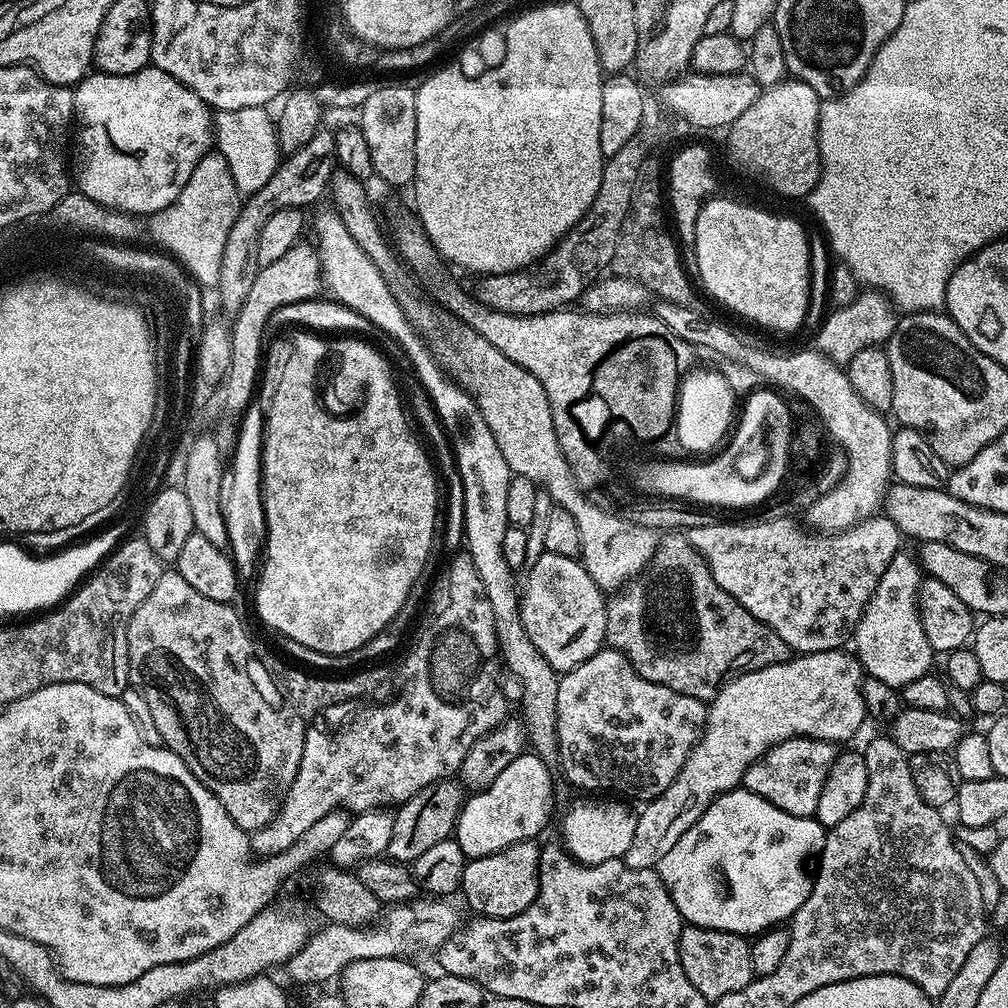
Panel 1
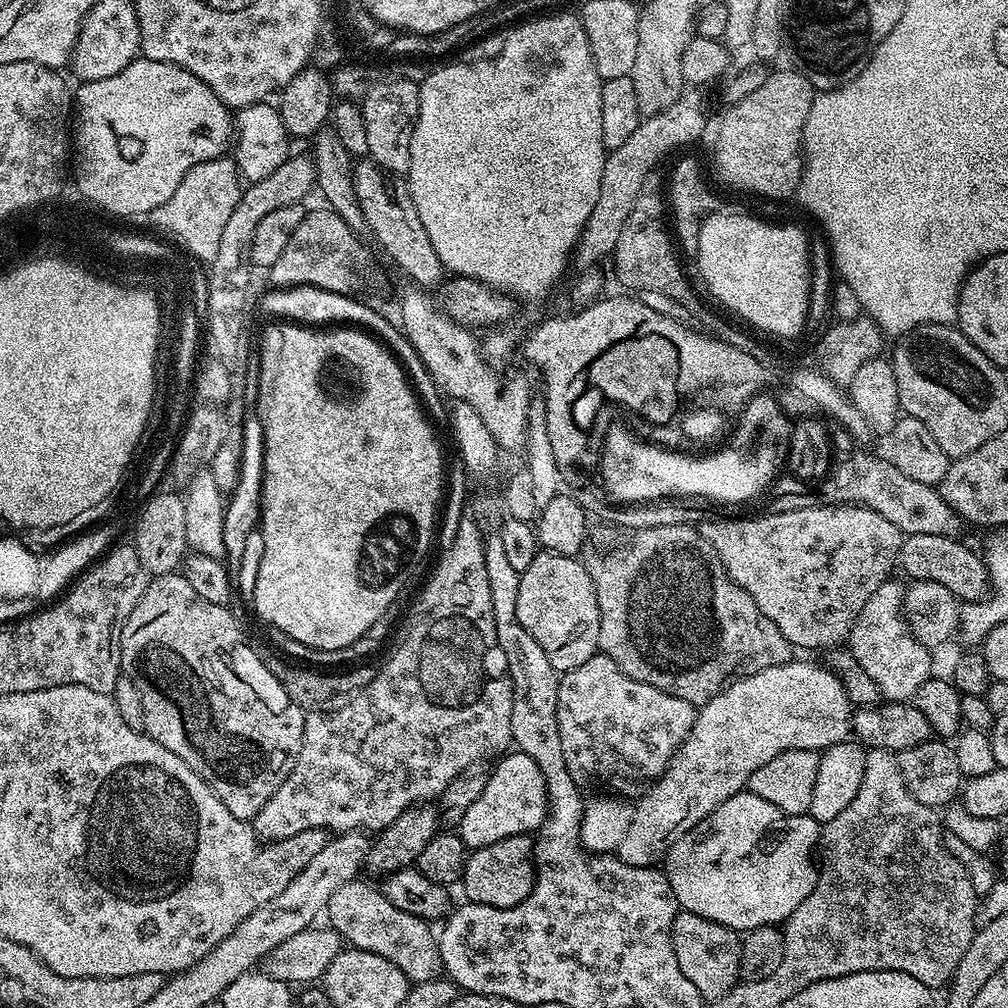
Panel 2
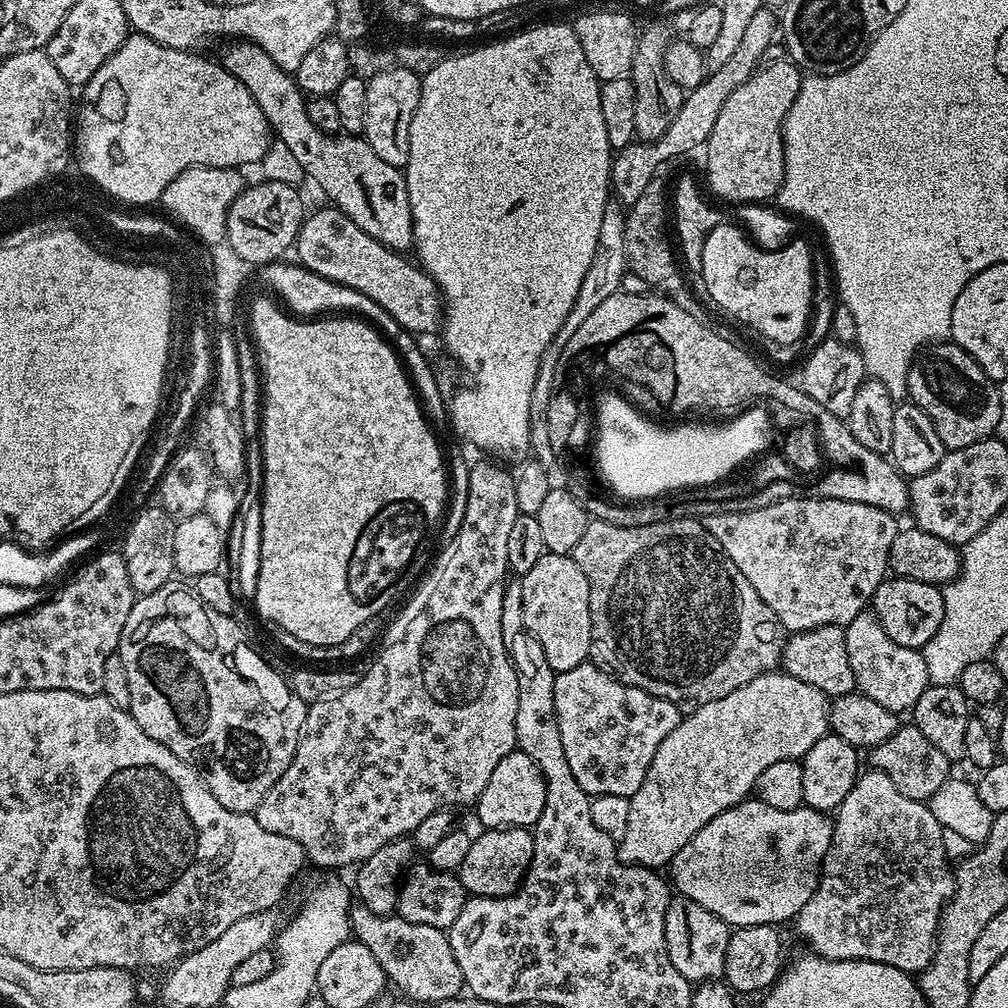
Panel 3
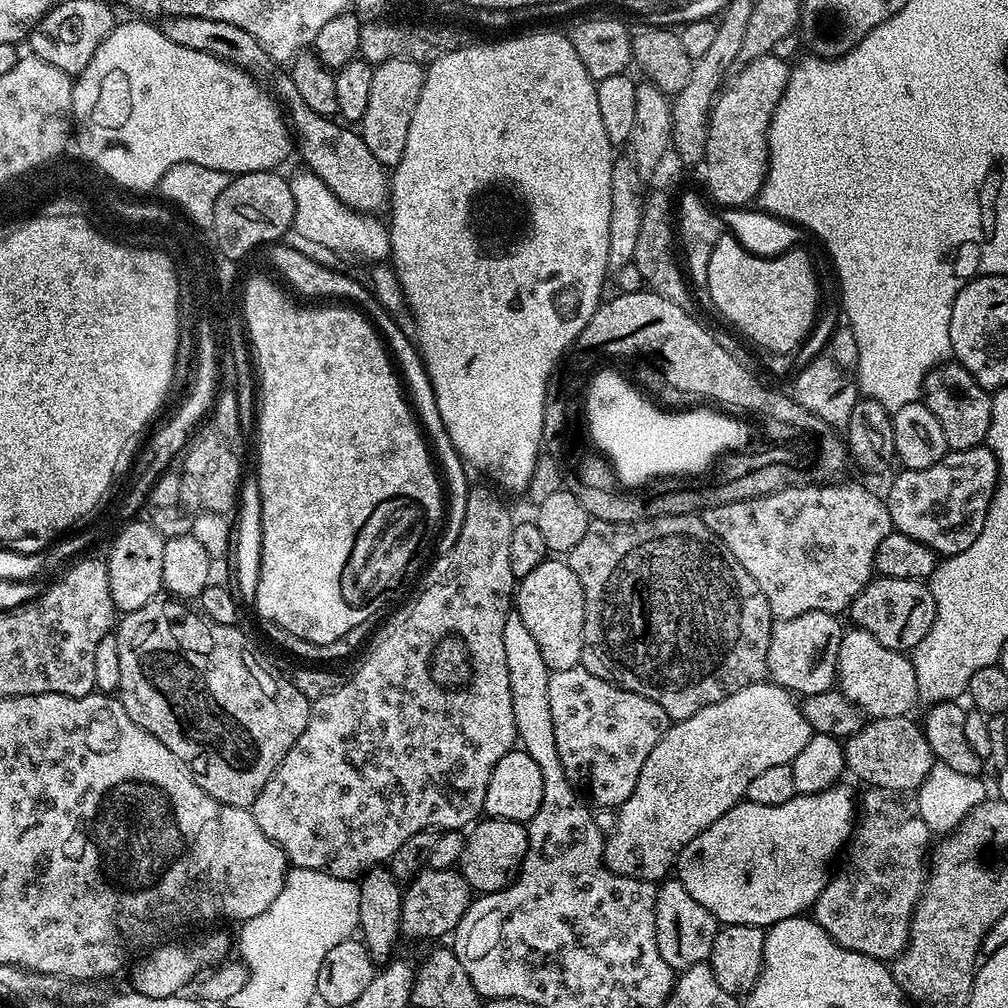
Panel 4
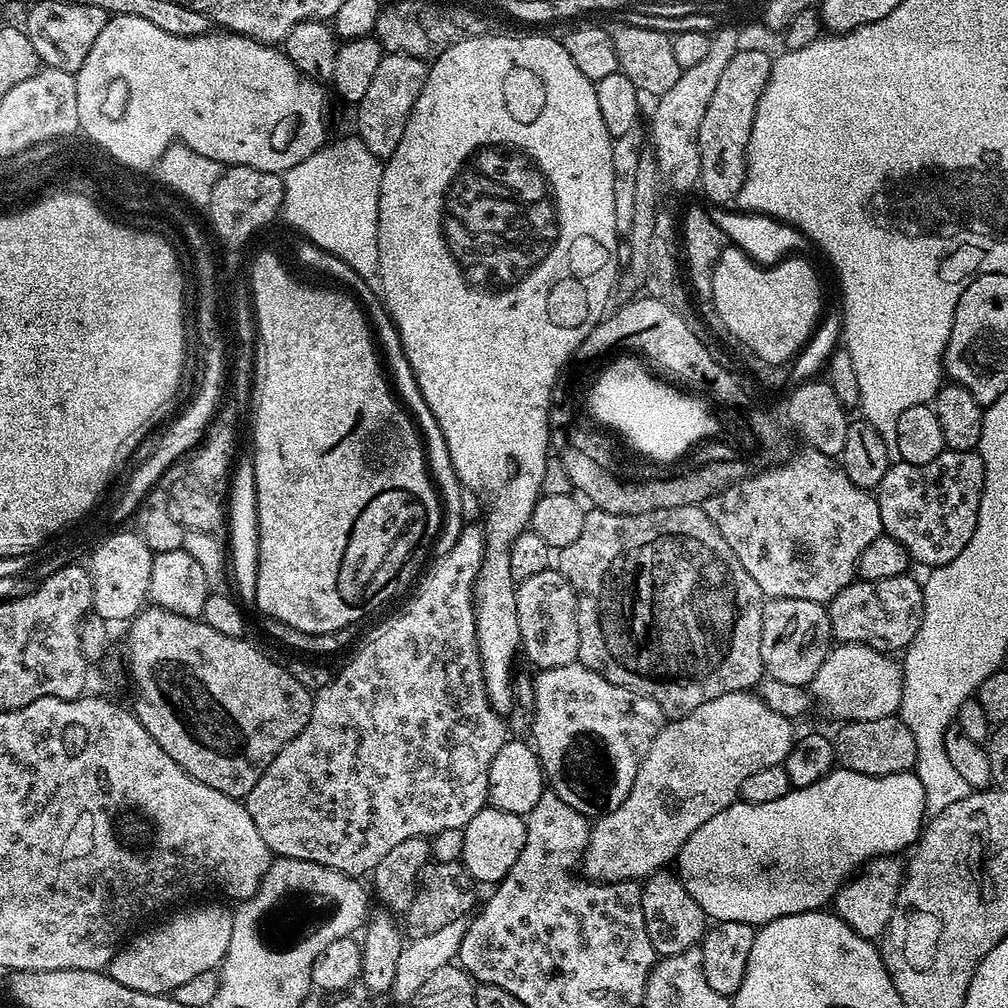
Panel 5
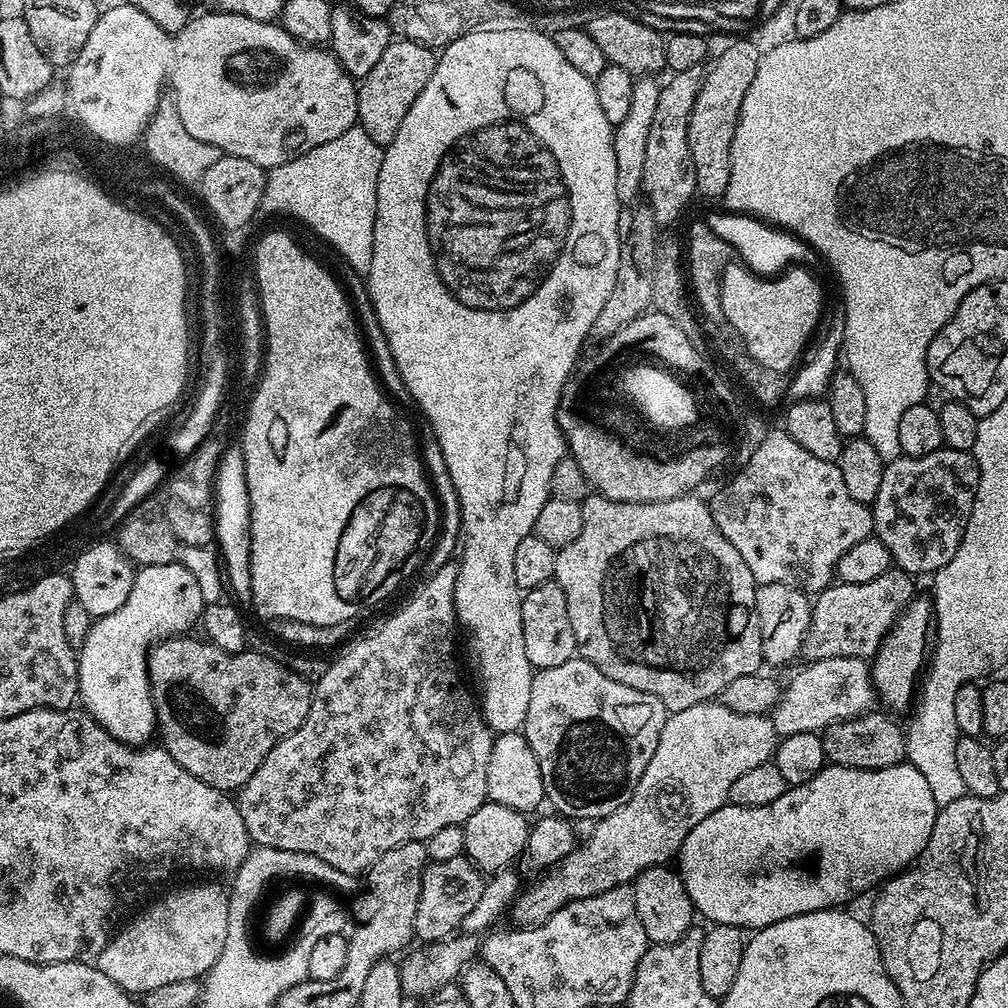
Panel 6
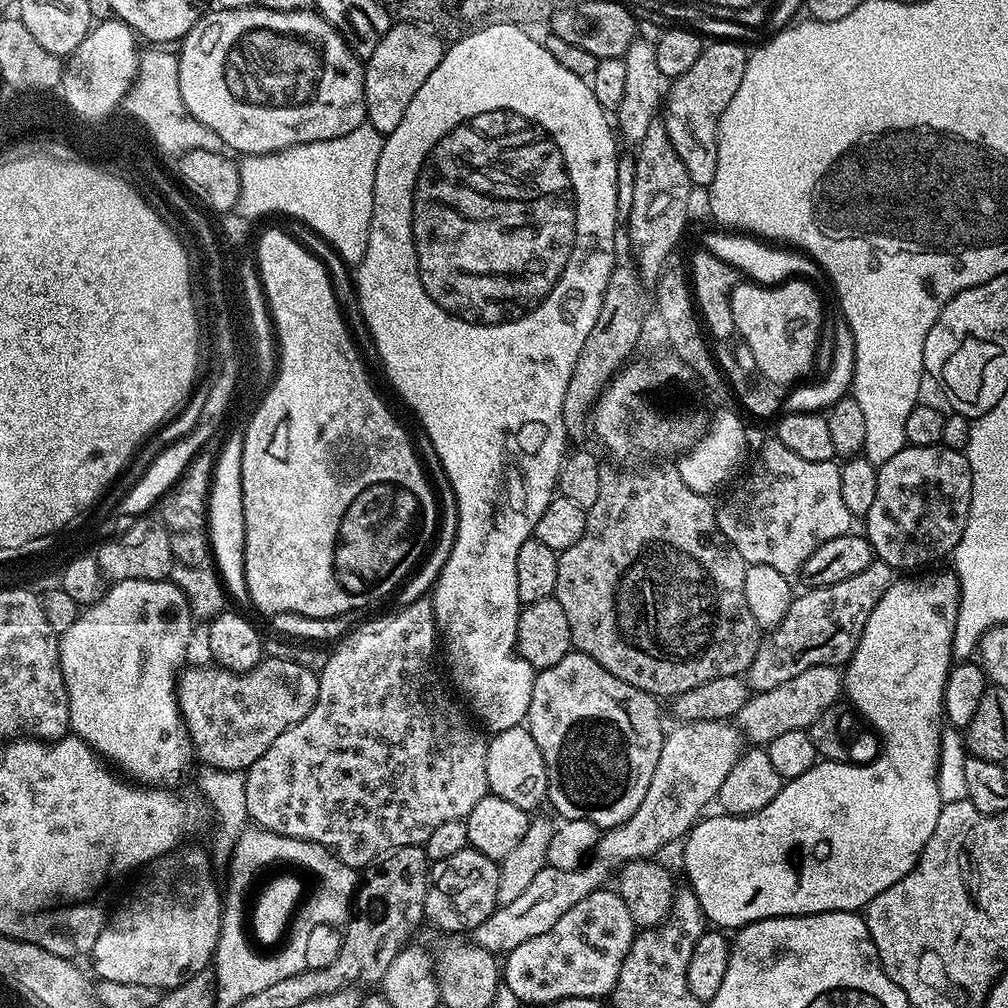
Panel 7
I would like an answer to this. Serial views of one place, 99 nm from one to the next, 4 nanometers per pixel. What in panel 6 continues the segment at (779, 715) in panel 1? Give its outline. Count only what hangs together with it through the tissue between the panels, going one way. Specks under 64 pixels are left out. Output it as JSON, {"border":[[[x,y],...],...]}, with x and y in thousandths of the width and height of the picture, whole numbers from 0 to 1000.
{"border":[[[713,696],[666,707],[661,720],[657,720],[653,744],[649,744],[649,752],[645,752],[645,760],[641,760],[633,774],[625,796],[594,814],[591,826],[576,841],[574,838],[563,846],[556,855],[560,857],[548,859],[553,861],[546,862],[537,873],[530,874],[525,881],[523,878],[513,888],[506,901],[511,916],[537,917],[565,895],[622,878],[634,865],[662,858],[663,852],[668,852],[679,838],[681,827],[696,812],[723,797],[724,780],[740,764],[767,753],[771,737],[765,713],[732,708]]]}

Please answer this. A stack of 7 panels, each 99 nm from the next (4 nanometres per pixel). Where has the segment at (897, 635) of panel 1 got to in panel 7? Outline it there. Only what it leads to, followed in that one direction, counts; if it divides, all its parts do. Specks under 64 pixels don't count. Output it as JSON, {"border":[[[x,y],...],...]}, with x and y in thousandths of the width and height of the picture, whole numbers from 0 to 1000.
{"border":[[[824,659],[808,661],[804,665],[796,665],[792,673],[784,673],[784,677],[768,681],[768,685],[745,689],[728,711],[728,717],[739,735],[746,734],[742,736],[750,740],[761,740],[765,734],[772,732],[772,728],[780,728],[780,724],[805,723],[822,702],[834,697],[833,690],[835,694],[838,687],[839,675],[832,662]]]}

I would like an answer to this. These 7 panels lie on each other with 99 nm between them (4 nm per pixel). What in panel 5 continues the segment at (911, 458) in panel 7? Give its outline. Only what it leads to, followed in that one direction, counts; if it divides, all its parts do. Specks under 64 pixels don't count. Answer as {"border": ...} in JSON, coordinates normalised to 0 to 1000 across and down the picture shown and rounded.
{"border":[[[938,446],[918,460],[882,459],[868,489],[876,531],[893,539],[908,559],[932,562],[942,558],[954,550],[966,530],[975,481],[976,459],[968,446]]]}

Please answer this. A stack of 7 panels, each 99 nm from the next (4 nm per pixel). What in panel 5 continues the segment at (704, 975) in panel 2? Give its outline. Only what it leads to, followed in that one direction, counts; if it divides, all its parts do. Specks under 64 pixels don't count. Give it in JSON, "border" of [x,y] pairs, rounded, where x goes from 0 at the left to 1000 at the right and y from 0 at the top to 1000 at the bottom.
{"border":[[[656,863],[647,866],[638,874],[635,886],[637,911],[641,911],[641,927],[645,927],[645,938],[649,938],[652,949],[677,946],[691,939],[698,932],[698,927],[704,920],[703,910],[698,908],[696,899],[692,899],[670,864]]]}

